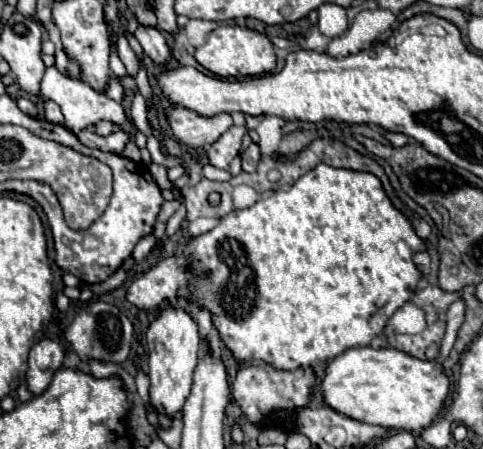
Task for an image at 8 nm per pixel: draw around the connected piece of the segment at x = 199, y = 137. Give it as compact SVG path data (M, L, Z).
M181 106L167 108L165 118L171 126L175 140L195 150L203 150L211 146L213 140L217 140L225 130L233 126L233 118L229 114L217 114L207 118Z

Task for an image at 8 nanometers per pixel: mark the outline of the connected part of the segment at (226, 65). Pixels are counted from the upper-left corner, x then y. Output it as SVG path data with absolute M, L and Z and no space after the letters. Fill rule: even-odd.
M221 24L217 26L211 34L205 46L197 48L195 58L201 66L211 70L213 74L221 78L239 78L239 76L259 76L265 72L271 72L275 68L275 46L265 34L259 34L249 28L239 28L239 26L229 26Z

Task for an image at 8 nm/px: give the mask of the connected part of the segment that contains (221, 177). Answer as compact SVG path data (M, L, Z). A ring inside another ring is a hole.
M202 154L199 159L202 164L203 174L207 179L212 181L228 181L231 179L232 176L227 170L221 170L211 166L205 154Z

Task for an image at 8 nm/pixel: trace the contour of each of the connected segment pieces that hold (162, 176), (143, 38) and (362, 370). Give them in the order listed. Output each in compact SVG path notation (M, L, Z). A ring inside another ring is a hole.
M153 162L153 164L149 166L149 172L151 172L151 176L155 178L155 182L159 184L161 190L165 190L165 188L173 188L173 184L171 184L169 178L167 178L167 168L165 168L165 166Z
M139 26L135 32L135 38L143 46L145 54L159 66L165 66L171 60L171 48L165 40L165 36L157 28L143 28Z
M349 348L333 358L321 382L325 402L343 416L383 428L399 428L421 432L441 412L449 378L441 368L441 360L419 360L395 348Z

